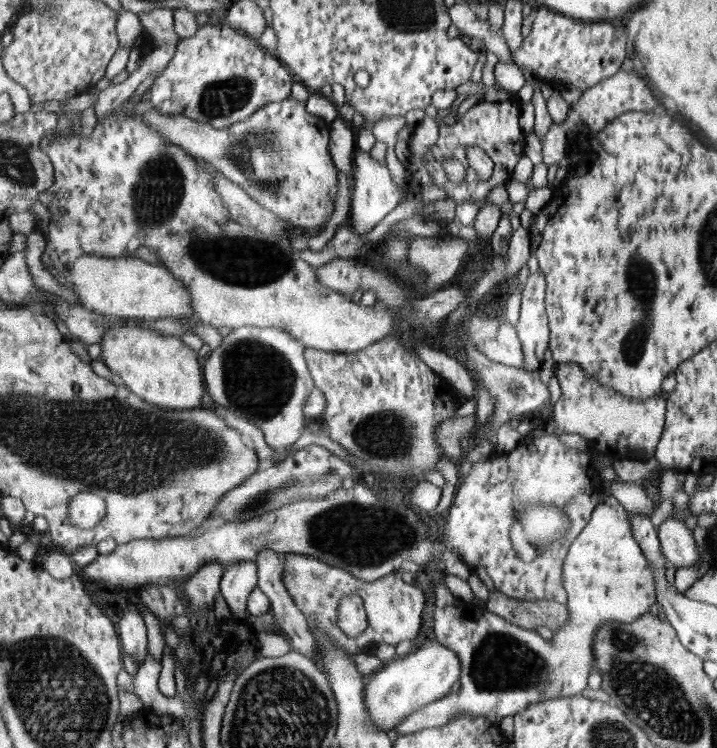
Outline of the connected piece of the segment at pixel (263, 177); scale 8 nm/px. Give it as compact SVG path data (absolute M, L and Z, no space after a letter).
M144 98L139 102L136 113L138 113L138 119L144 119L150 124L149 126L157 127L157 130L160 130L161 134L169 139L169 142L183 147L196 159L208 162L214 171L224 175L234 184L239 184L252 200L282 220L287 220L297 228L314 228L330 220L334 212L336 192L338 192L338 172L329 151L330 122L308 114L305 102L294 98L269 102L264 109L258 110L248 120L224 129L194 122L193 119L186 118L186 116L162 114Z

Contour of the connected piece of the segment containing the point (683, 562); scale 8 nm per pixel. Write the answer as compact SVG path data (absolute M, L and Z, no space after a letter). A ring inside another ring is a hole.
M666 518L657 530L662 554L669 565L679 568L691 567L698 559L698 549L693 532L680 520Z

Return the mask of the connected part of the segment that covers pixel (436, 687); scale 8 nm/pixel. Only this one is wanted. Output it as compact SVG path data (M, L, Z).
M434 642L412 654L396 656L372 673L365 685L366 709L377 727L390 730L416 709L452 694L452 686L458 680L461 680L461 659L449 647Z

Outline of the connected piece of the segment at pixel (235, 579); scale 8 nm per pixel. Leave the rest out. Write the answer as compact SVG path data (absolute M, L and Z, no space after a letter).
M238 561L225 567L221 580L221 594L233 618L246 621L248 595L257 588L258 567L255 562Z

